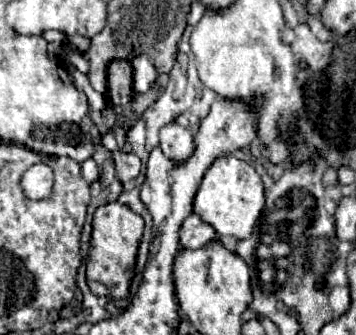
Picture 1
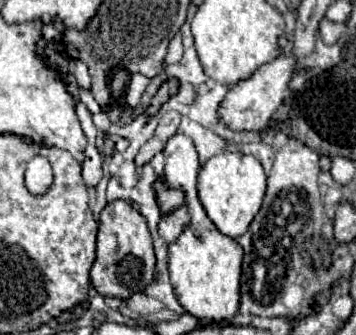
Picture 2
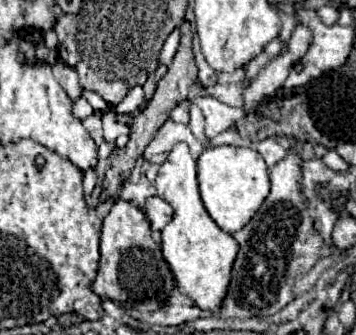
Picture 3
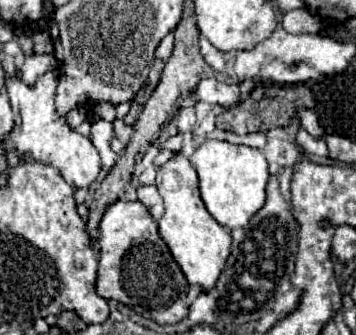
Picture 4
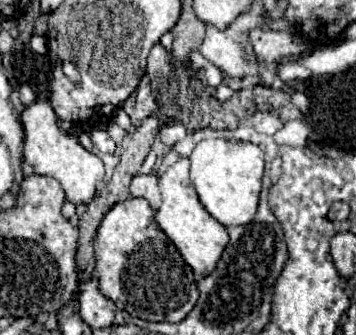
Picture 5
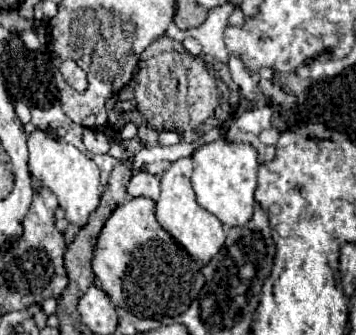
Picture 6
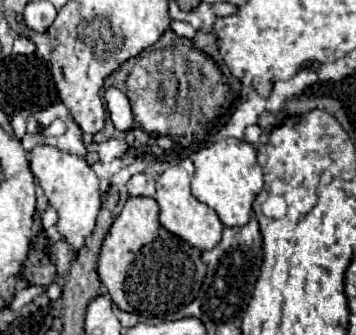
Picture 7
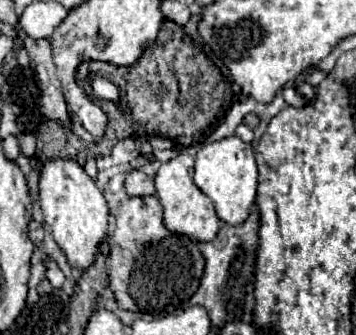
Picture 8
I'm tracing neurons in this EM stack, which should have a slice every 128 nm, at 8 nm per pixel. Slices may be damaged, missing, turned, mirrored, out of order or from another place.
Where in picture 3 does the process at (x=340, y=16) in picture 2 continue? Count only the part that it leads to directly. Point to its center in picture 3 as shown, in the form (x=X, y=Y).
(x=328, y=14)

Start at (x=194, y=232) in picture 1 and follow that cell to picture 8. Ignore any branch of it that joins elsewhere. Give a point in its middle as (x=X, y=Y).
(x=137, y=184)

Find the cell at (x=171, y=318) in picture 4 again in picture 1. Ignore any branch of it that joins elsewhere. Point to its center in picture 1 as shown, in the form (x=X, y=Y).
(x=111, y=264)

